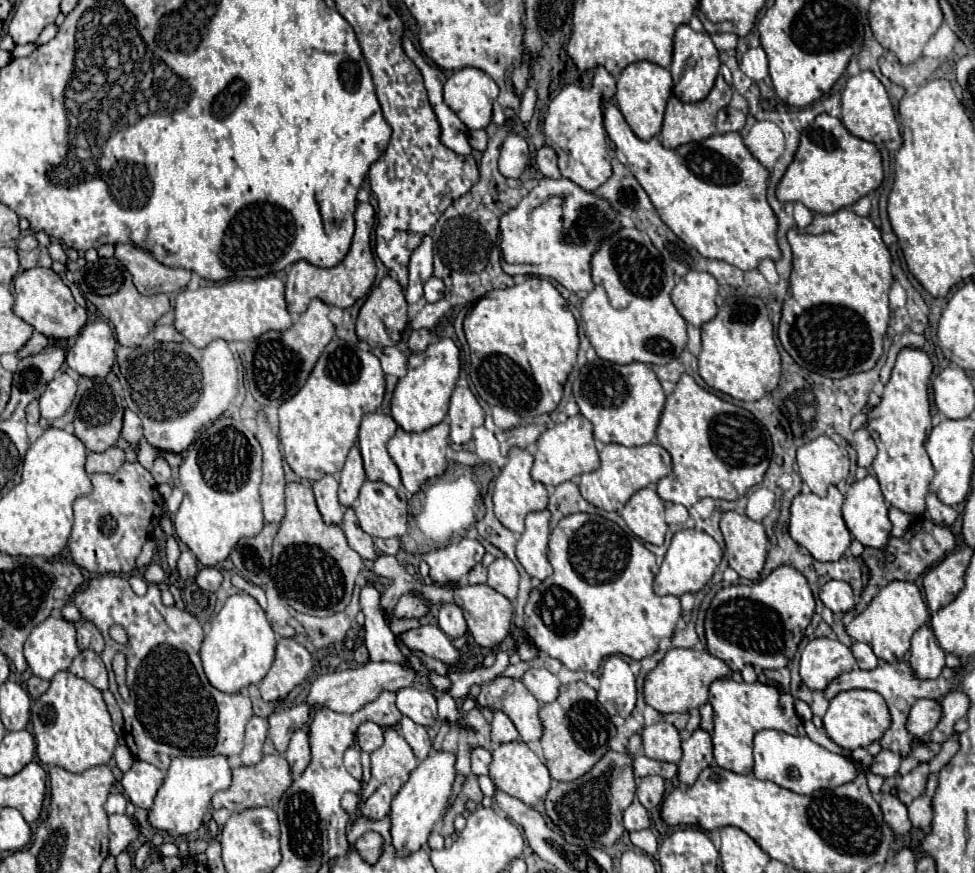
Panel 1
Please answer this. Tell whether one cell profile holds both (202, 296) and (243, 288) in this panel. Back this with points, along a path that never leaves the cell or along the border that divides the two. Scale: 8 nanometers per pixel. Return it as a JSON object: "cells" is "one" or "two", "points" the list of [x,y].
{"cells":"one","points":[[220,297]]}

